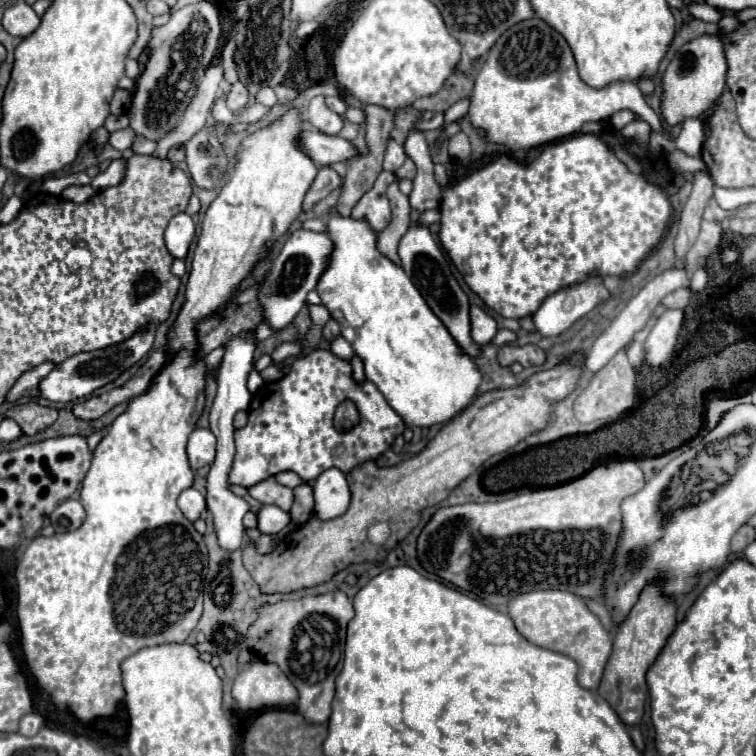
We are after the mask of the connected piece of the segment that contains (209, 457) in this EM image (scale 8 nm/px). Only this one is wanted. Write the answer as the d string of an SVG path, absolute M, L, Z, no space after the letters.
M194 429L188 439L188 461L192 471L196 473L200 467L210 465L216 455L216 437L210 429Z

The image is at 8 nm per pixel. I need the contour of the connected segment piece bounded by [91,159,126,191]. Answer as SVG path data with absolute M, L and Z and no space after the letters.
M114 159L106 171L98 173L94 179L92 179L91 186L94 187L94 191L102 191L110 185L118 185L122 179L124 179L124 173L126 173L126 161L124 159Z

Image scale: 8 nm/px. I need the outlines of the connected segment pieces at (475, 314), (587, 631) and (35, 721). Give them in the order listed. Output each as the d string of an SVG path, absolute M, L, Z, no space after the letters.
M472 305L470 307L470 335L474 339L474 343L478 345L486 345L494 335L496 335L496 321L486 313L482 311L478 305Z
M552 589L522 593L508 603L508 615L512 617L520 635L526 637L530 643L572 657L580 667L578 683L584 689L598 689L606 661L612 651L612 637L580 597Z
M30 713L30 715L24 715L20 719L20 731L18 733L32 737L32 735L36 735L40 731L42 725L44 725L44 717L40 713Z

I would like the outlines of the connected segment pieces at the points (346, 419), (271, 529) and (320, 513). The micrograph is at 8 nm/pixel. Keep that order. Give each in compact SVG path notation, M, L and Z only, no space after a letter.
M344 401L338 405L336 409L336 415L334 415L334 425L338 431L346 431L346 429L352 429L356 423L358 423L358 411L356 411L356 405L352 401Z
M275 505L262 506L257 514L258 528L266 534L278 533L290 521L290 515Z
M332 467L324 471L312 485L314 489L314 513L318 519L334 519L344 515L350 507L350 489L340 469Z

